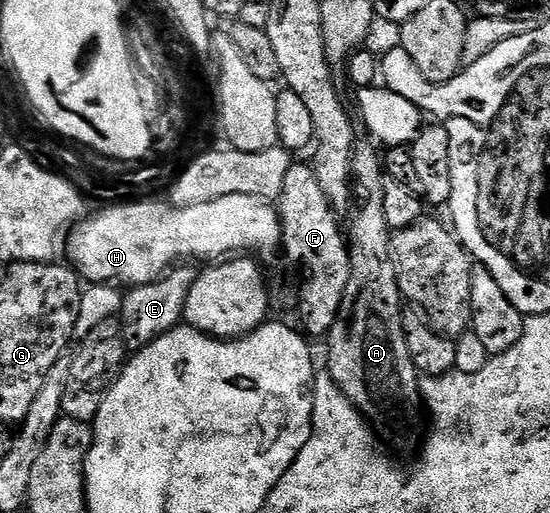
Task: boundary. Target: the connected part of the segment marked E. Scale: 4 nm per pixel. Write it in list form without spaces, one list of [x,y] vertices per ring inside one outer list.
[[[176,265],[154,283],[146,283],[140,287],[131,287],[123,296],[123,304],[117,316],[119,331],[123,334],[123,344],[128,352],[140,351],[157,341],[165,333],[183,323],[185,301],[189,297],[189,289],[193,289],[193,281],[197,274],[191,265]]]

